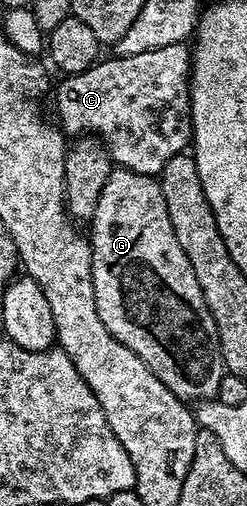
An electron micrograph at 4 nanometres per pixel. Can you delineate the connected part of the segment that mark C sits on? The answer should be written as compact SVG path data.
M176 42L175 44L167 44L163 48L155 48L151 52L139 52L135 56L112 56L113 58L109 58L104 62L104 60L98 60L93 63L93 66L91 68L87 68L83 72L79 72L78 74L71 74L65 77L62 77L60 80L61 83L56 83L55 86L55 94L57 90L57 118L56 121L59 123L62 131L66 135L69 136L96 136L101 139L102 142L104 142L105 147L109 149L109 156L113 159L114 163L118 167L130 170L131 172L139 172L140 174L151 174L154 176L160 175L161 169L165 167L167 164L167 160L171 160L171 156L175 156L176 154L182 153L190 145L192 136L193 136L193 121L191 120L191 108L189 107L189 75L191 73L191 50L188 45L186 45L185 42Z

